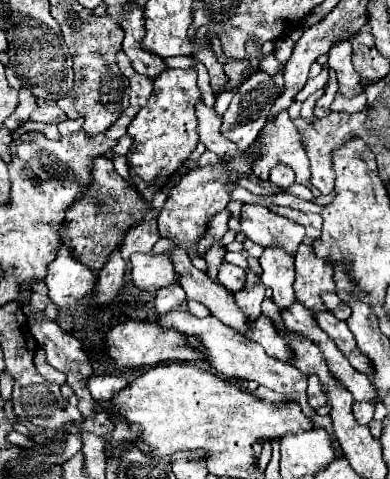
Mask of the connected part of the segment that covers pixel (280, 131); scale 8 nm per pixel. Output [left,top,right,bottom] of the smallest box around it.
[252,113,321,197]

